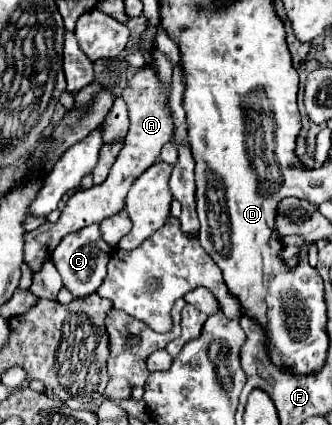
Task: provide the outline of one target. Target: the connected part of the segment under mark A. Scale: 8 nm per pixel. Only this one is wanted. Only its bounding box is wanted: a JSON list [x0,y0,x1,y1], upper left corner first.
[23,68,175,272]

